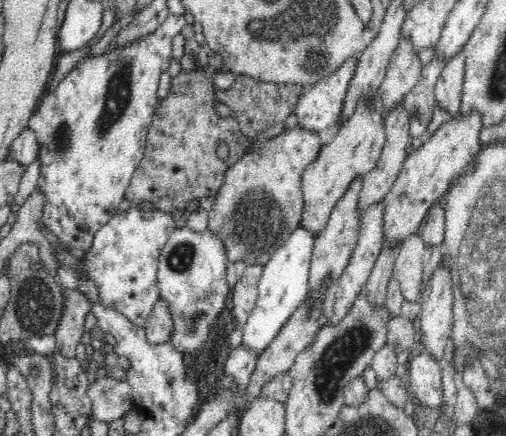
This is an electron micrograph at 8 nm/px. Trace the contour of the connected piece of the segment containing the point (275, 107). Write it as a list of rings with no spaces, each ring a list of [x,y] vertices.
[[[239,73],[235,74],[235,83],[230,89],[223,91],[215,86],[214,93],[216,98],[231,110],[230,116],[237,119],[241,132],[252,140],[270,126],[285,121],[295,111],[299,97],[305,89],[306,86],[300,84],[261,82]]]

